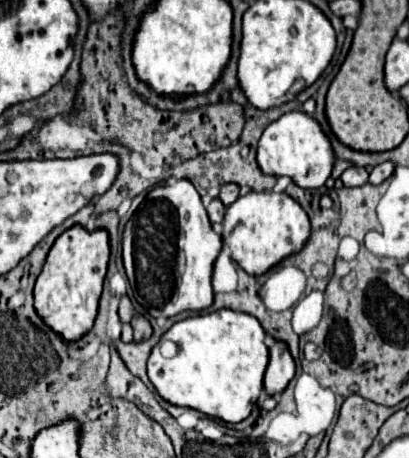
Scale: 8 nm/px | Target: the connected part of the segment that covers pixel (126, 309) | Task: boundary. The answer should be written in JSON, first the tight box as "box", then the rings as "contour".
{"box":[118,295,134,323],"contour":[[[126,295],[120,299],[118,315],[120,315],[120,321],[122,321],[122,323],[130,323],[130,319],[132,319],[132,315],[134,315],[134,307],[132,307],[132,303],[130,303],[130,299],[128,299]]]}

